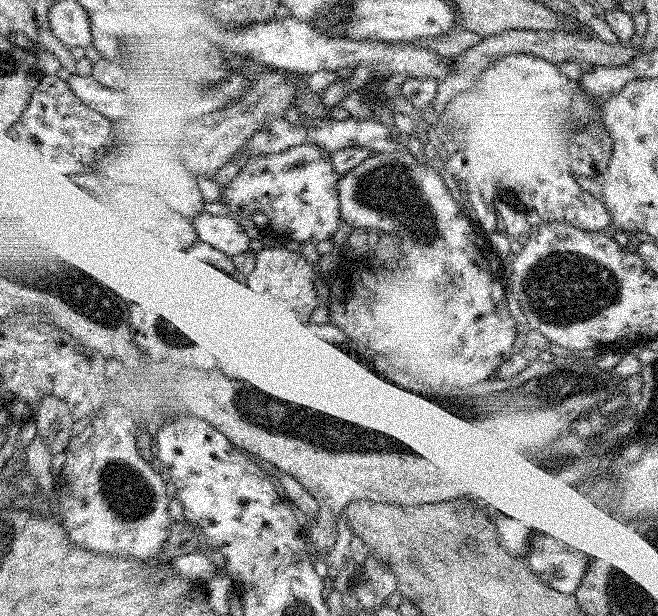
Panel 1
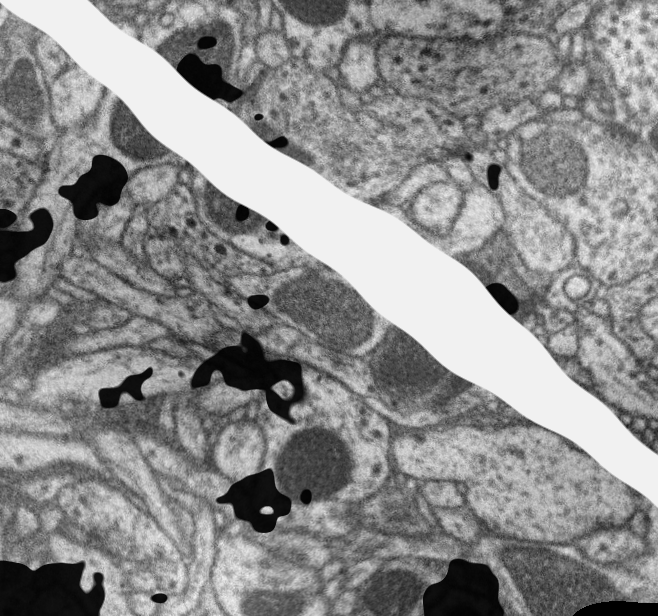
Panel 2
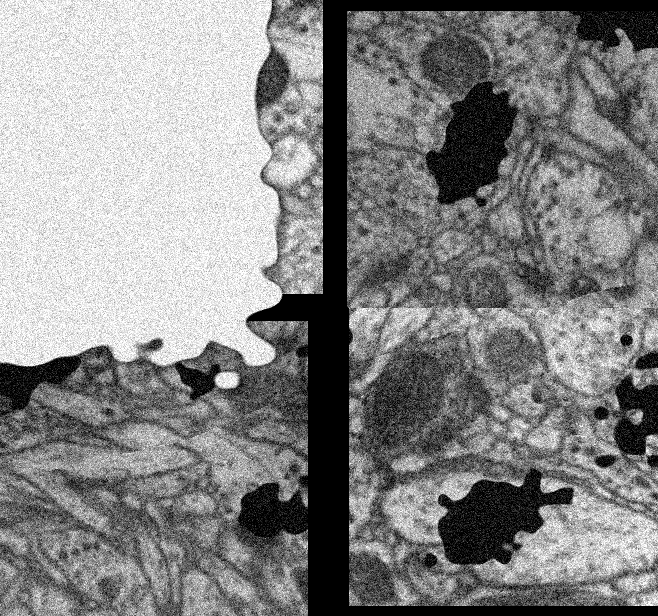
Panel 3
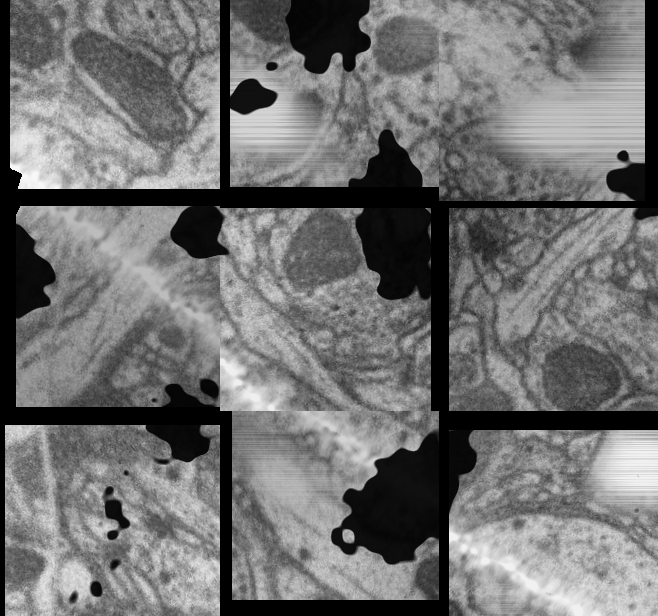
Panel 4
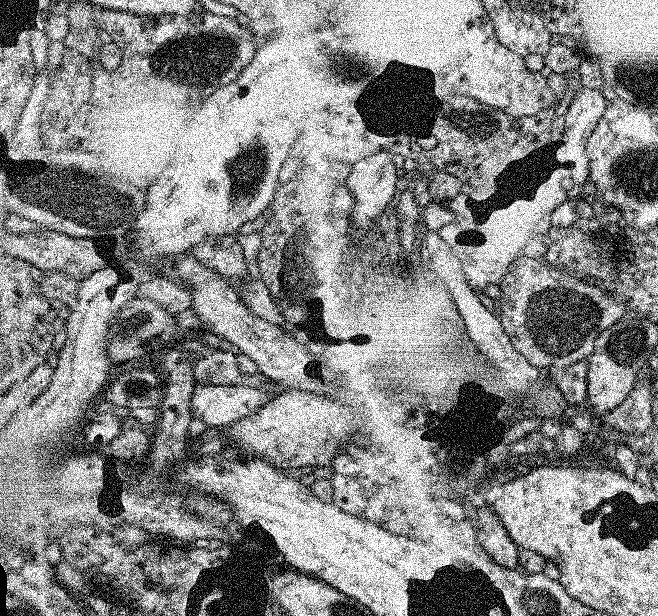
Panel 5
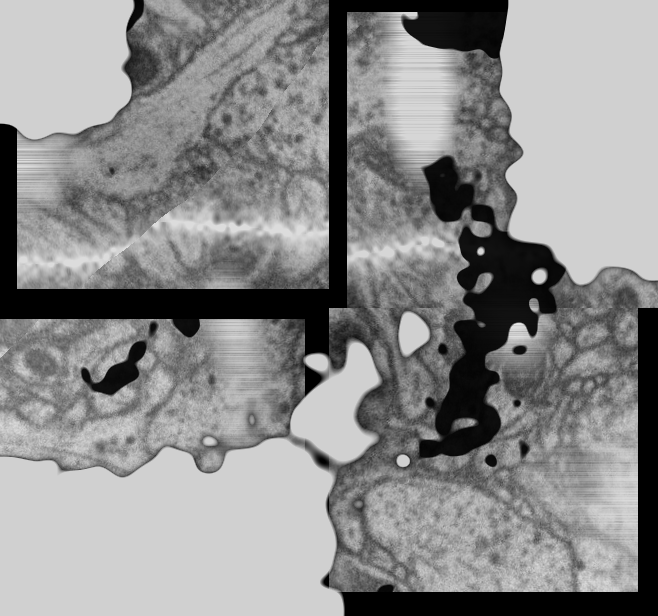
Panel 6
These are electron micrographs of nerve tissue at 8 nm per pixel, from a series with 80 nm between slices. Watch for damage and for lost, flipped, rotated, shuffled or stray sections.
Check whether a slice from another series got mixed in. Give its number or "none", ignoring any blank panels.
1

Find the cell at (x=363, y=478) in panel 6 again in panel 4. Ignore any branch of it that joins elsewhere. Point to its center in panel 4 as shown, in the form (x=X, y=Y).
(x=488, y=591)

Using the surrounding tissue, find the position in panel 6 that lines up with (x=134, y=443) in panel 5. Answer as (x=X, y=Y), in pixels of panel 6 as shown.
(x=39, y=422)

